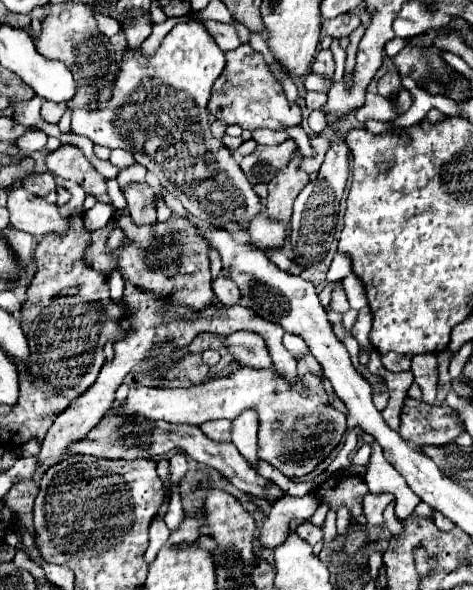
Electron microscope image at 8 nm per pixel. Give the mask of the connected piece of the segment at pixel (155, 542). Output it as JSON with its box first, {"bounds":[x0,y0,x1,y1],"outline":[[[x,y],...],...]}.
{"bounds":[146,516,170,562],"outline":[[[156,516],[150,524],[150,546],[146,550],[146,562],[152,562],[156,558],[160,546],[168,540],[168,536],[170,536],[170,530],[168,530],[164,518]]]}

